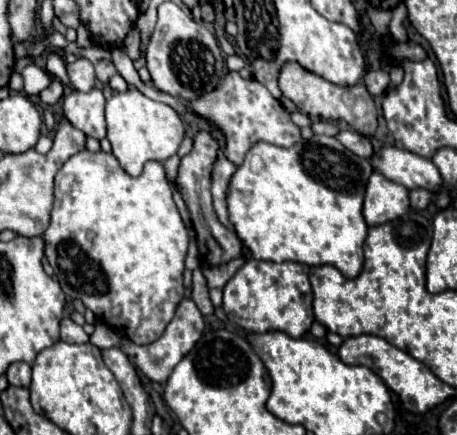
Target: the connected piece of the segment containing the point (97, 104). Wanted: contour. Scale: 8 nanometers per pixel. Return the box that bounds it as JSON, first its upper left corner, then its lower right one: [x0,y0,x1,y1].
[62,88,106,140]

